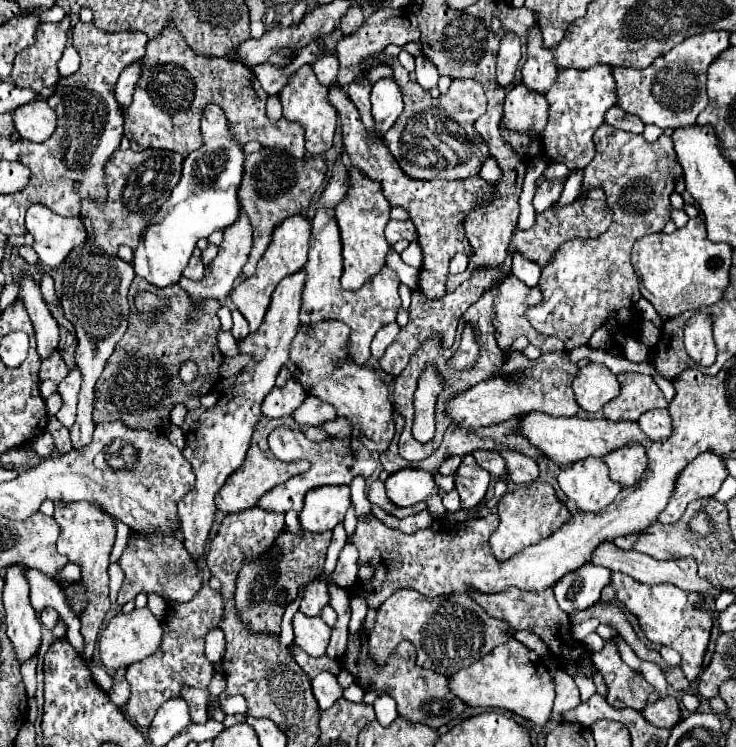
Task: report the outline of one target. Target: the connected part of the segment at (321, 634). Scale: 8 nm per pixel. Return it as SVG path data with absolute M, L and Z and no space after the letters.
M296 613L294 617L294 641L300 649L304 649L312 657L320 657L326 653L332 629L320 617L306 617L304 613Z

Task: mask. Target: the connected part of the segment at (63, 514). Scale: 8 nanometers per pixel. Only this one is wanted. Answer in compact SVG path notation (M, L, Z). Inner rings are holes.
M56 503L56 511L54 511L56 521L60 523L60 537L58 537L58 553L68 557L70 563L76 563L82 571L82 579L80 583L84 585L84 593L88 593L88 605L84 609L84 613L80 613L80 621L82 621L82 635L86 639L86 645L90 649L94 649L98 631L104 623L104 617L110 609L110 601L108 601L108 565L110 565L110 551L114 545L114 521L112 517L108 517L106 513L102 513L100 509L96 509L96 505L92 503Z

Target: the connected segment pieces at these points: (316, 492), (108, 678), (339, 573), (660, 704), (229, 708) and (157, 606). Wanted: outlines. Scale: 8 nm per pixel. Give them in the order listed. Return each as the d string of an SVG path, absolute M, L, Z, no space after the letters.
M320 487L306 493L304 509L300 511L300 523L304 531L322 533L332 531L340 523L350 507L350 487Z
M94 663L92 665L92 675L94 675L94 681L104 689L104 691L108 691L110 687L112 687L112 675L104 669L104 667L98 667L98 663Z
M348 541L346 547L342 549L340 553L340 559L338 559L338 565L332 573L324 573L320 571L320 577L316 577L318 581L324 581L324 583L334 583L338 587L350 587L354 581L356 581L356 575L358 575L358 551L354 549L354 545Z
M666 697L664 701L656 701L652 705L646 705L642 709L642 715L656 727L672 729L676 723L680 723L680 705L674 697Z
M236 695L236 697L228 697L226 701L222 701L222 711L226 715L242 715L246 713L246 701L242 695Z
M150 593L147 595L147 599L147 606L155 616L165 615L167 609L167 602L162 597L154 593Z

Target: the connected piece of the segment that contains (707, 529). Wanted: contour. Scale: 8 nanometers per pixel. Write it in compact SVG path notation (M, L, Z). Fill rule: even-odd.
M704 511L696 513L694 517L690 517L688 521L688 529L692 529L692 533L702 533L702 535L708 535L712 533L712 523L708 519L708 515Z

